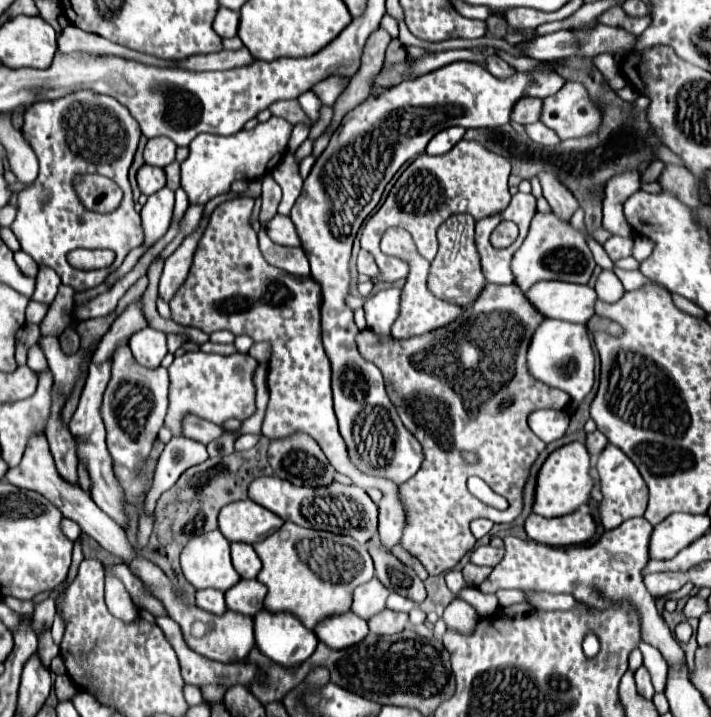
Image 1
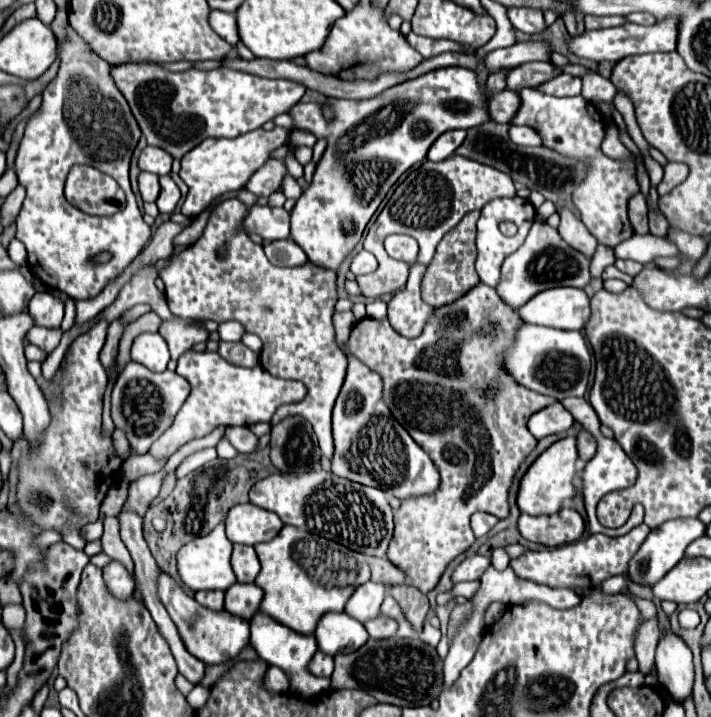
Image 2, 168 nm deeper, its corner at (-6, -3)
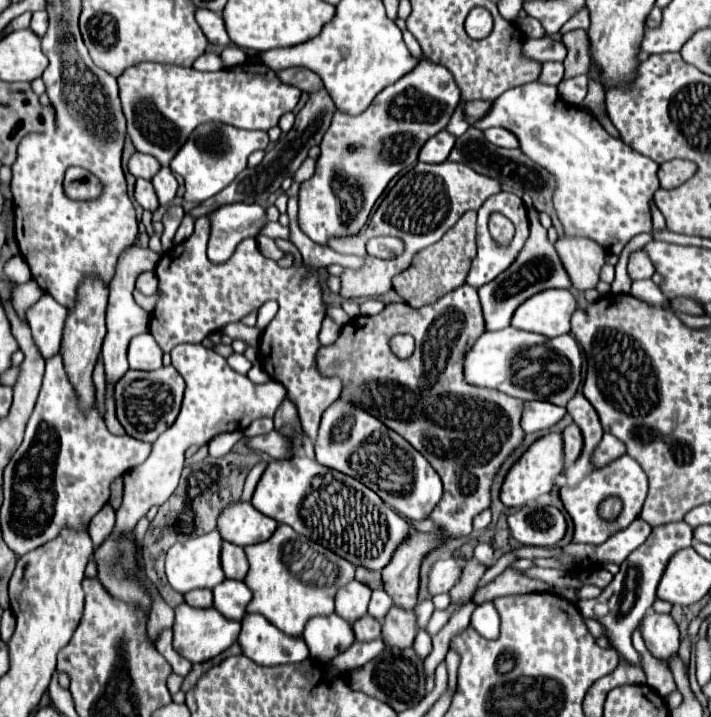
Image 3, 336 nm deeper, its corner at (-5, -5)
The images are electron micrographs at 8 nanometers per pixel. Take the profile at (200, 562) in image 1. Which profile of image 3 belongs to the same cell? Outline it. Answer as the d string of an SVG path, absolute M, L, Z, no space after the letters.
M217 529L201 537L194 539L190 537L187 543L175 543L167 551L167 559L165 559L165 573L171 587L179 593L189 593L193 589L213 589L215 585L223 583L225 573L221 567L221 545L223 545L223 539Z

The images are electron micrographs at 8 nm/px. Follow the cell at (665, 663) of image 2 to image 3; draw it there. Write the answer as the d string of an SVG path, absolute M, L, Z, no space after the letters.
M649 613L641 621L641 633L645 639L647 649L651 651L653 657L657 657L663 663L669 663L673 655L679 651L679 629L677 623L673 621L671 615L659 615L659 613Z

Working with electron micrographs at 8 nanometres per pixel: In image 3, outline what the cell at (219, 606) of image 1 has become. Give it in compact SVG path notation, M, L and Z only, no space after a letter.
M195 589L185 595L185 603L191 607L213 607L213 593L209 589Z

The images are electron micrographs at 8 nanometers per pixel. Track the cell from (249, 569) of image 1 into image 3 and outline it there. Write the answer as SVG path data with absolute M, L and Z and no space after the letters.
M225 541L223 551L221 551L221 567L223 567L227 579L243 581L249 571L249 561L247 561L243 547L237 547L237 545Z

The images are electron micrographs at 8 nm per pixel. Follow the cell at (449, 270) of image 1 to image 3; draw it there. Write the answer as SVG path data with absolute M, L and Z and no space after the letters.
M467 211L467 215L463 215L463 219L459 219L459 223L451 227L451 231L447 231L447 235L443 235L439 243L427 247L427 251L421 251L415 257L415 263L407 271L403 271L403 275L395 277L393 289L411 307L423 307L423 305L435 303L437 299L441 299L443 295L451 293L453 289L465 283L471 261L477 253L476 221L477 211Z

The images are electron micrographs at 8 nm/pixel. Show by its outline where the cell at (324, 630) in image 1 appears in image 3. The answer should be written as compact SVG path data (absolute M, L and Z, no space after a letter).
M337 613L329 617L313 617L309 619L303 639L309 647L311 659L325 663L335 655L347 651L355 643L355 633L351 623L341 619Z

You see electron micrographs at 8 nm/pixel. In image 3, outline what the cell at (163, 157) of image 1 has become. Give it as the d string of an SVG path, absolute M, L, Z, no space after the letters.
M133 153L129 159L129 173L141 179L153 179L153 175L161 169L161 163L153 155L145 153Z

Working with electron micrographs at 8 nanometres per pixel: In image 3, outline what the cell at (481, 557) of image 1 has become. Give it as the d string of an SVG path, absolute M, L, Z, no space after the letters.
M451 557L451 559L441 559L433 565L431 575L429 575L429 593L439 595L439 593L449 593L457 581L461 579L463 573L463 561Z

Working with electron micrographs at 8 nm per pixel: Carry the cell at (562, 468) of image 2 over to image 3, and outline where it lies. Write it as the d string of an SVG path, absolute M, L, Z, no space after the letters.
M549 433L535 441L523 457L511 467L511 471L505 477L505 483L501 487L501 501L507 507L523 507L527 501L535 501L539 495L549 493L555 485L555 477L563 473L563 437L559 433Z

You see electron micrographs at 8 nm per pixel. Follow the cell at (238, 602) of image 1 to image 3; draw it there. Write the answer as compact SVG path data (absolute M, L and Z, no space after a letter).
M225 579L213 589L213 607L227 615L227 619L241 621L243 615L247 613L247 605L253 599L253 593L243 581L233 581Z

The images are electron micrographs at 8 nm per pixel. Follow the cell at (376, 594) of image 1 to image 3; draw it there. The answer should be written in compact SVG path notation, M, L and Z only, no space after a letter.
M351 581L347 587L341 587L335 597L335 613L349 623L367 615L367 607L371 601L371 589L359 581Z

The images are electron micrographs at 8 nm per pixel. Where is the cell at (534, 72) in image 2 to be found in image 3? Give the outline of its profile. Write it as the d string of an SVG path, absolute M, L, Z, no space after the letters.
M545 63L537 81L547 85L559 85L563 81L563 63Z

